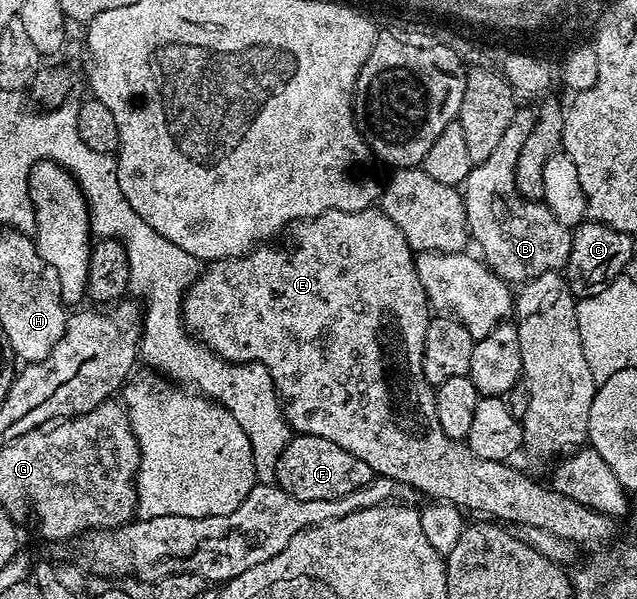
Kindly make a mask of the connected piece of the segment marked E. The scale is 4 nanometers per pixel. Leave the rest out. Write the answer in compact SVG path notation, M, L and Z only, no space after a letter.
M380 208L356 210L350 214L342 210L328 210L318 218L310 218L300 223L293 232L293 238L297 243L290 250L276 250L273 244L261 244L238 258L222 258L208 263L203 273L185 291L185 297L181 303L181 317L185 319L185 329L201 345L212 350L217 357L227 362L258 362L267 368L273 387L276 388L284 403L285 419L289 422L290 431L297 434L323 436L323 440L331 440L331 444L339 444L339 448L347 448L351 456L359 456L359 460L366 462L367 468L371 468L376 477L390 478L406 488L430 494L428 496L430 499L460 506L462 511L478 510L481 513L478 515L488 516L490 519L500 520L514 527L518 526L517 528L527 526L547 528L547 532L555 532L572 544L579 544L579 542L589 544L601 540L609 544L614 541L613 524L615 522L612 517L592 510L591 507L584 507L578 501L571 500L562 492L553 489L552 485L540 486L535 479L528 478L523 471L516 470L509 462L492 462L475 456L475 452L471 452L464 441L447 436L447 432L443 432L439 424L439 412L435 412L435 388L425 379L423 372L425 337L431 321L429 297L425 295L425 289L417 275L415 251L409 246L394 220L389 219Z

